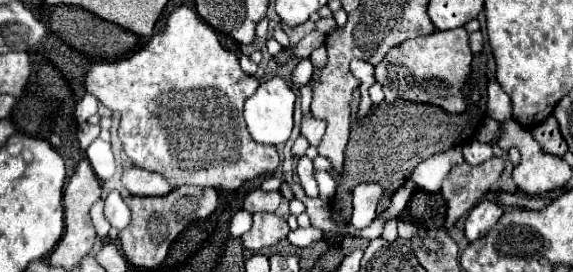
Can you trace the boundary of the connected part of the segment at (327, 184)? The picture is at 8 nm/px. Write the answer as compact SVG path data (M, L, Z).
M314 170L314 178L316 178L316 184L320 188L320 200L330 202L334 198L334 192L336 192L334 178L324 170Z

